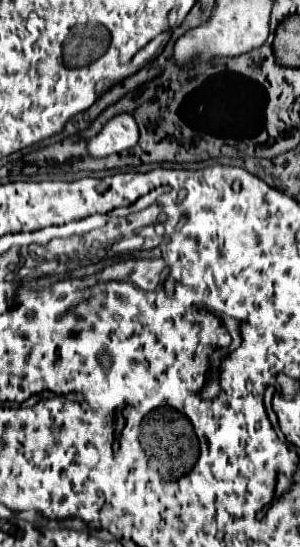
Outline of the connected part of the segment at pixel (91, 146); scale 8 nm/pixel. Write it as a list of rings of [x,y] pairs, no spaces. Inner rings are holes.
[[[131,113],[115,115],[99,135],[87,141],[87,153],[91,157],[107,157],[131,149],[139,139],[139,129]]]

